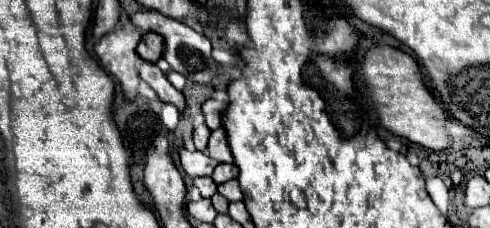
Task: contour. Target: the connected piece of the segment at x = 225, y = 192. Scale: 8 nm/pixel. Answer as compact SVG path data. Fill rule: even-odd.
M232 178L232 180L224 182L224 184L220 184L220 186L218 186L218 192L220 192L222 196L226 196L230 202L242 200L242 190L240 190L240 184L238 184L236 178Z

